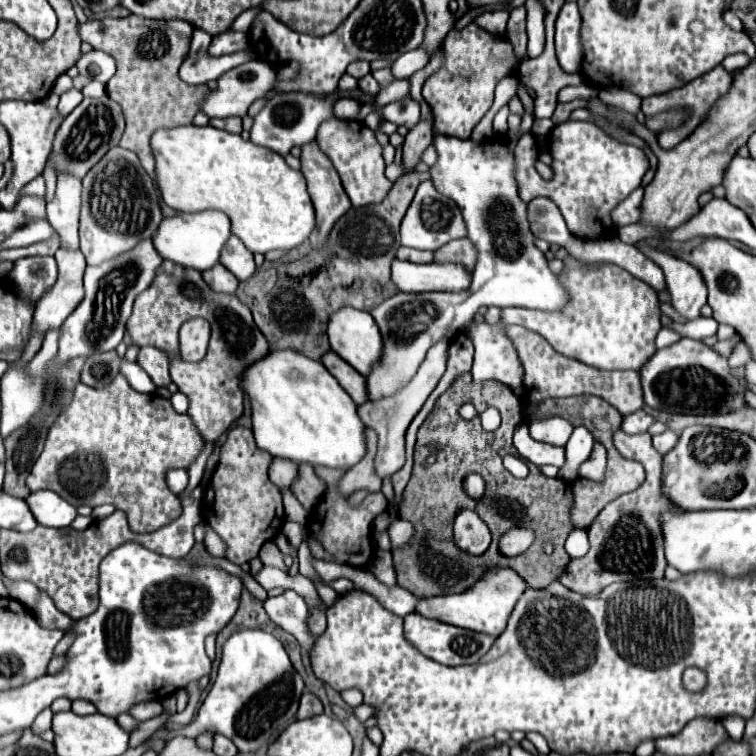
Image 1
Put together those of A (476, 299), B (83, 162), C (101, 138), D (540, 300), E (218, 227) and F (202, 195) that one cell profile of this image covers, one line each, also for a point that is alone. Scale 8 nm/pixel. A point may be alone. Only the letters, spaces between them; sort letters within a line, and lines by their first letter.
A D
B C
E
F

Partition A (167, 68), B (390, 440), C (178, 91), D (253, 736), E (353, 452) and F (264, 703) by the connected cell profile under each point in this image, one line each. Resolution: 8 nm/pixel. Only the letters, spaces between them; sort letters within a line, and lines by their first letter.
A C
B
D F
E

